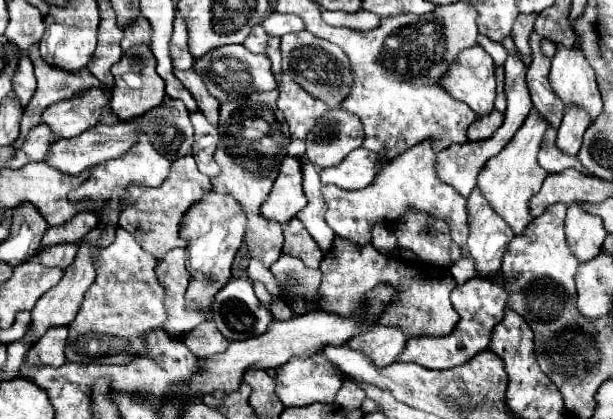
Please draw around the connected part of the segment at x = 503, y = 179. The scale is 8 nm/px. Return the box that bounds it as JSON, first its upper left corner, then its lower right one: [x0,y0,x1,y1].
[477,107,549,235]

